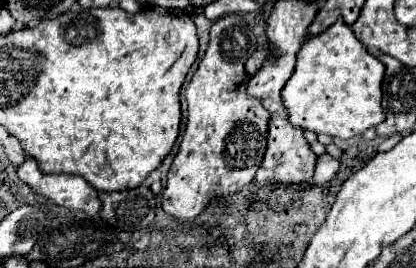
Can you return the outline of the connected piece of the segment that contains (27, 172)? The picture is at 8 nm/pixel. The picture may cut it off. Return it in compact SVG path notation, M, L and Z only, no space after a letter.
M32 157L16 169L18 177L30 185L30 189L42 197L52 199L56 205L66 209L80 209L90 217L100 211L98 191L76 175L44 175Z

